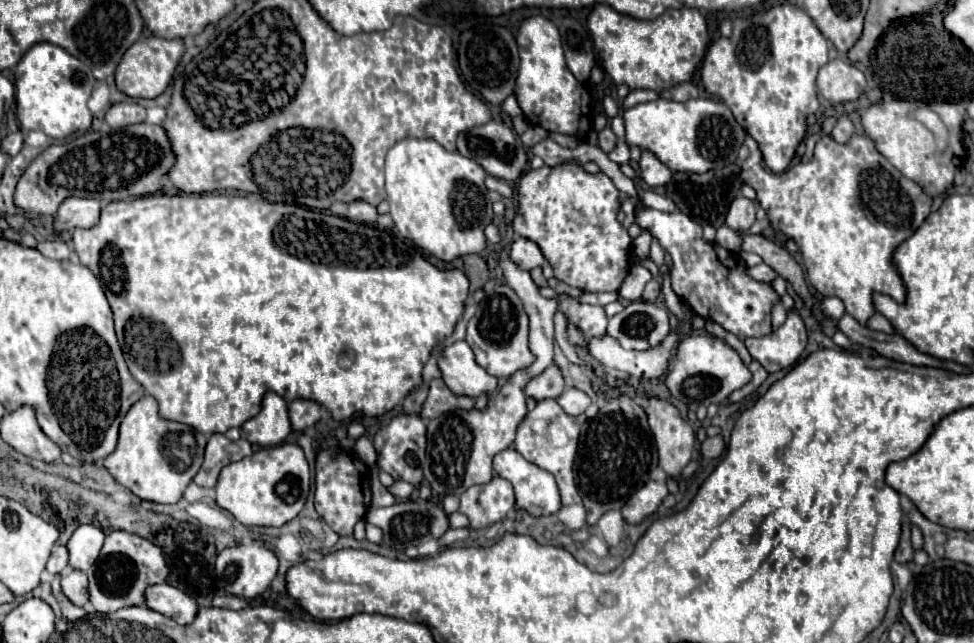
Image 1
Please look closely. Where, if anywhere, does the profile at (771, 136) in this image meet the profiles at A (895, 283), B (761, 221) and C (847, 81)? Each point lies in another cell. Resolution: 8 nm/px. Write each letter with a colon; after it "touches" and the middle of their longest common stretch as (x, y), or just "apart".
A: touches (762, 157)
B: apart
C: touches (816, 78)

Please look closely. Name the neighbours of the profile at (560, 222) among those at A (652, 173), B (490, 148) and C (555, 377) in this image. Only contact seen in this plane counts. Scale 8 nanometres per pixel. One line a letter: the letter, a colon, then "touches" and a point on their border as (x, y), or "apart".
A: apart
B: touches (521, 175)
C: apart

